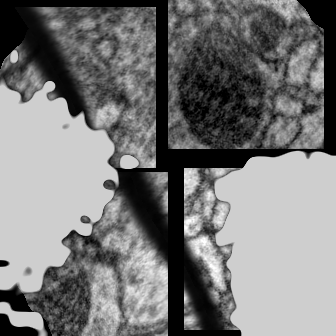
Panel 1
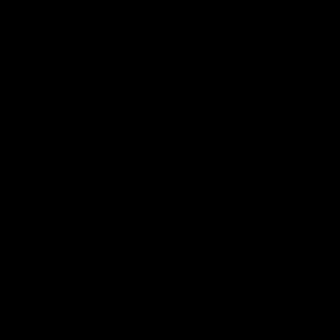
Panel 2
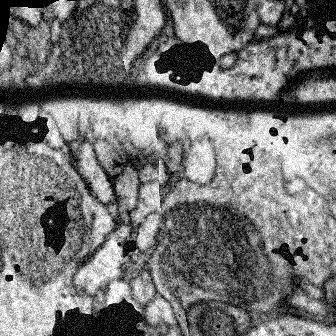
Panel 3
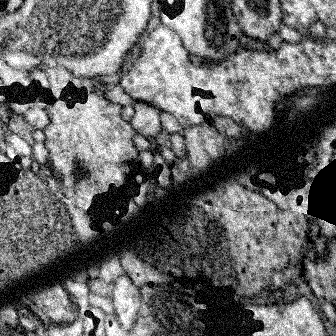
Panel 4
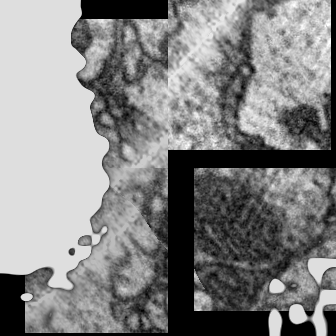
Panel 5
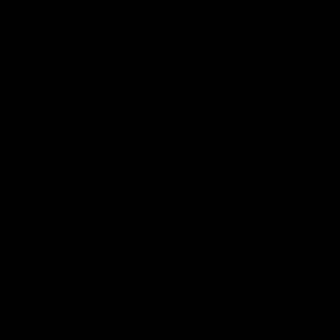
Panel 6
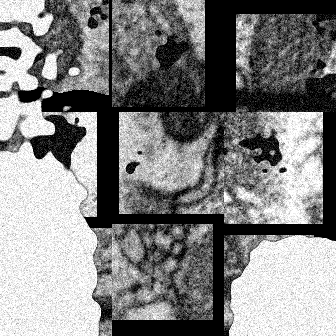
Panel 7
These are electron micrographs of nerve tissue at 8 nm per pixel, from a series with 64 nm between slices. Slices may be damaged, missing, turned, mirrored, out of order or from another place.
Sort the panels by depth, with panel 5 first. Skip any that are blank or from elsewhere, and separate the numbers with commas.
5, 7, 4, 3, 1

